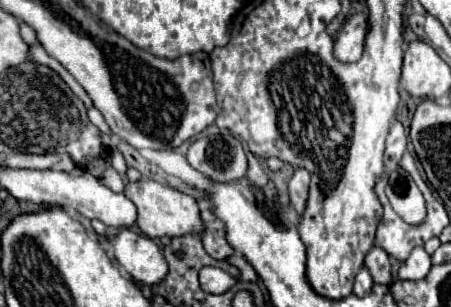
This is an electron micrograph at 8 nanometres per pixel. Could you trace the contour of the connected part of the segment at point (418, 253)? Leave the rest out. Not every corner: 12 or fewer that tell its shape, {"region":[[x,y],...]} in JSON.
{"region":[[418,246],[398,270],[400,280],[422,280],[432,266]]}

